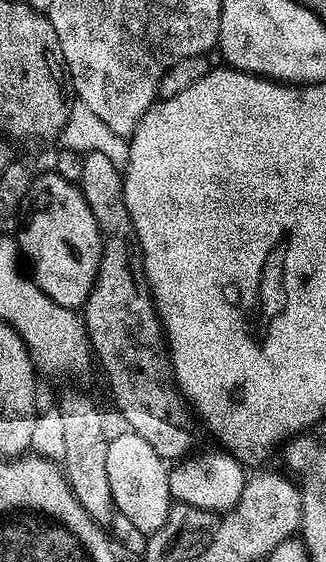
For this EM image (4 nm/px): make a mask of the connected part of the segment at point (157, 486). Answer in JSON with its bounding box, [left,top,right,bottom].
[105,430,173,534]

